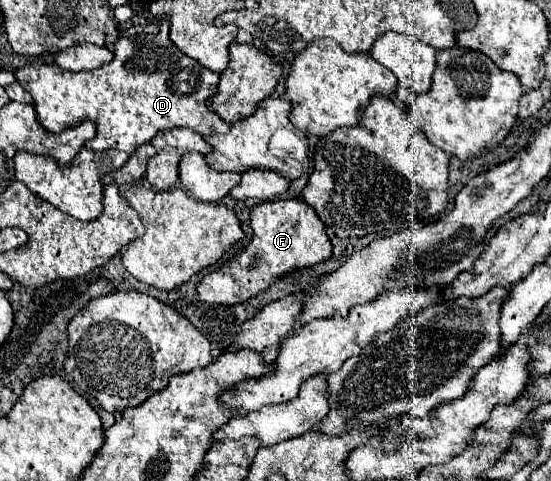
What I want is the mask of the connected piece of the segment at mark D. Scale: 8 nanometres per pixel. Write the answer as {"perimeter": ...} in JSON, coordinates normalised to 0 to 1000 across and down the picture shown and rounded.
{"perimeter":[[[290,42],[287,62],[276,67],[254,67],[250,79],[225,75],[211,87],[211,112],[207,125],[185,141],[174,141],[167,150],[127,150],[109,141],[105,133],[58,133],[29,146],[29,166],[36,179],[54,191],[62,208],[62,229],[69,258],[83,266],[87,274],[109,279],[123,266],[134,266],[145,254],[167,249],[174,258],[174,283],[163,295],[167,312],[221,312],[229,320],[240,320],[254,299],[272,295],[290,270],[309,266],[345,266],[367,283],[381,283],[388,274],[414,274],[417,262],[381,233],[374,225],[374,204],[381,195],[392,195],[396,183],[396,154],[381,150],[367,133],[356,133],[348,121],[334,116],[305,79],[305,42]]]}

